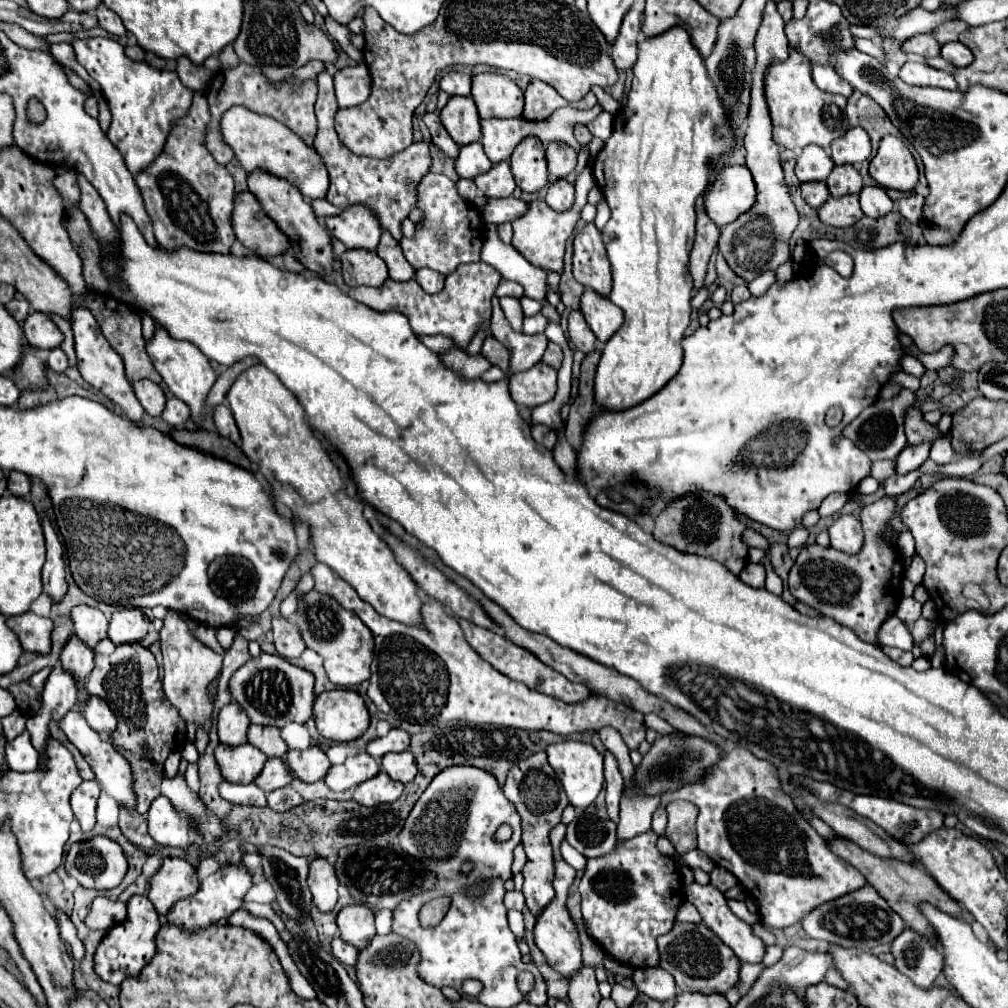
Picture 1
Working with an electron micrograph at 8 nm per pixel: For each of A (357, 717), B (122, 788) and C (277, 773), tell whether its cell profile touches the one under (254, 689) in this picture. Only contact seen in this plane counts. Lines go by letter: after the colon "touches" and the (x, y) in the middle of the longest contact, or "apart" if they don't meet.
A: touches (312, 706)
B: apart
C: apart

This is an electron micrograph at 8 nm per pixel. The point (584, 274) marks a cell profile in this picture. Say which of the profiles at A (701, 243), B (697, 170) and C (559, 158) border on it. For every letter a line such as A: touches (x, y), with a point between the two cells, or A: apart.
A: apart
B: touches (608, 260)
C: apart

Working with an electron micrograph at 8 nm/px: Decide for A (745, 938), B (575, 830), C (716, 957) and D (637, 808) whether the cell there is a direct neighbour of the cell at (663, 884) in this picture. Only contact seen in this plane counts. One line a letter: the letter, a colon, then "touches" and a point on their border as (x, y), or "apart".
A: touches (681, 893)
B: touches (602, 855)
C: touches (656, 942)
D: touches (633, 837)

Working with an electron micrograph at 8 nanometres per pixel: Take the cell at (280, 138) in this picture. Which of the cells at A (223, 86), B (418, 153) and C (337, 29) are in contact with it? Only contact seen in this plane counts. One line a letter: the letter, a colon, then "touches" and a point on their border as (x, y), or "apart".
A: touches (260, 114)
B: touches (325, 169)
C: apart

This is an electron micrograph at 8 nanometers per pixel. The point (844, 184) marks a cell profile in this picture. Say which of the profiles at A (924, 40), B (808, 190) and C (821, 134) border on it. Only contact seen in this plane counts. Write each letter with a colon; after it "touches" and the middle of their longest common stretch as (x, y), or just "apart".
A: apart
B: touches (827, 189)
C: apart

